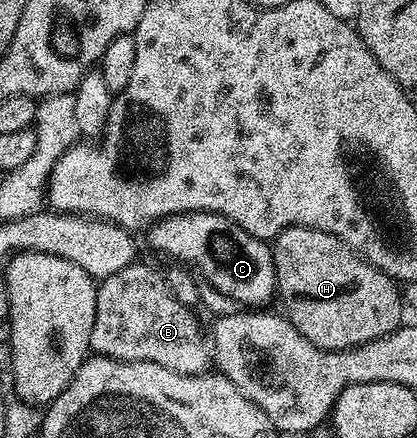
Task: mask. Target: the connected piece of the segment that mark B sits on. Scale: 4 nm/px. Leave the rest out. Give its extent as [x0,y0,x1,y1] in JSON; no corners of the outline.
[90,262,212,376]

